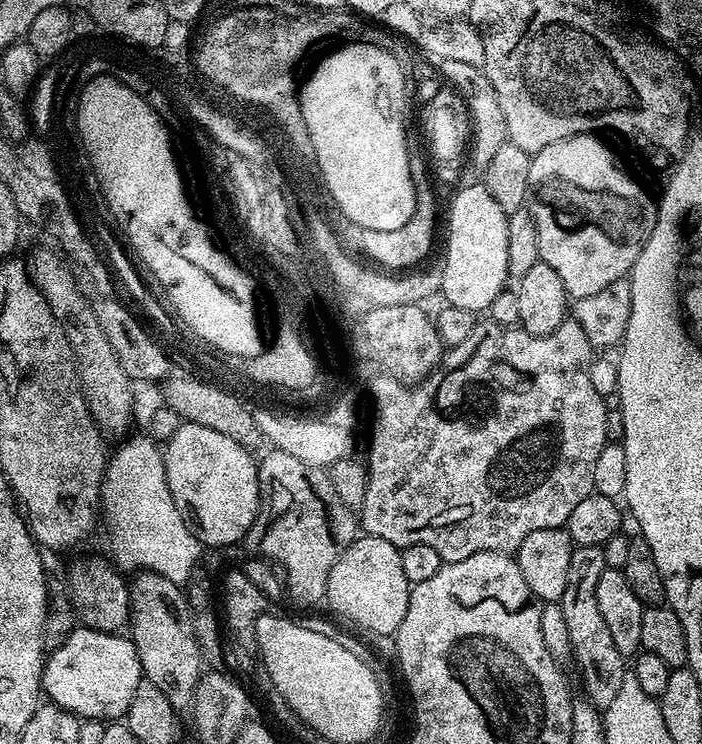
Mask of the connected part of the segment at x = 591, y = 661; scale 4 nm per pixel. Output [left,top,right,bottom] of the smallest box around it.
[558,547,626,710]

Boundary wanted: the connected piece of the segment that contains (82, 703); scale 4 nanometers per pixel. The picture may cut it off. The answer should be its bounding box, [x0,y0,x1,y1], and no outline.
[40,627,142,722]

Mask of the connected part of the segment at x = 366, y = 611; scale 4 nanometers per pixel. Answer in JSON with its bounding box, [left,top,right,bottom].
[326,534,409,637]

